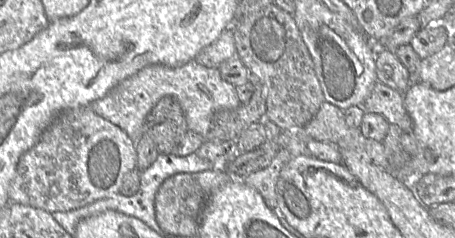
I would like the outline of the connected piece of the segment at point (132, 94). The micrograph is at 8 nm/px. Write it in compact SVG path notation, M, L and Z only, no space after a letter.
M194 59L178 67L153 64L118 83L103 98L95 100L89 107L97 115L121 128L133 142L143 134L147 114L164 96L177 98L186 118L188 130L205 137L213 115L221 109L235 109L240 102L236 87L221 77L217 67L206 67Z

